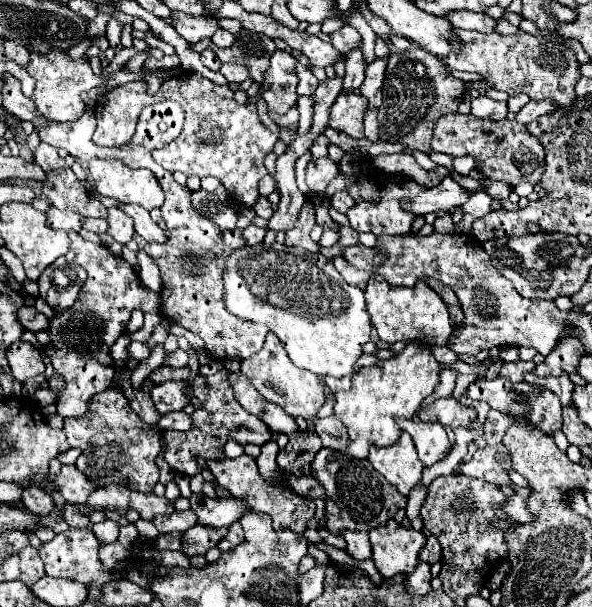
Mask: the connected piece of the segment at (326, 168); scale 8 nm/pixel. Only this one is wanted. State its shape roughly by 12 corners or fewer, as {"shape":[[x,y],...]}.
{"shape":[[331,158],[307,164],[309,190],[323,192],[339,166]]}

